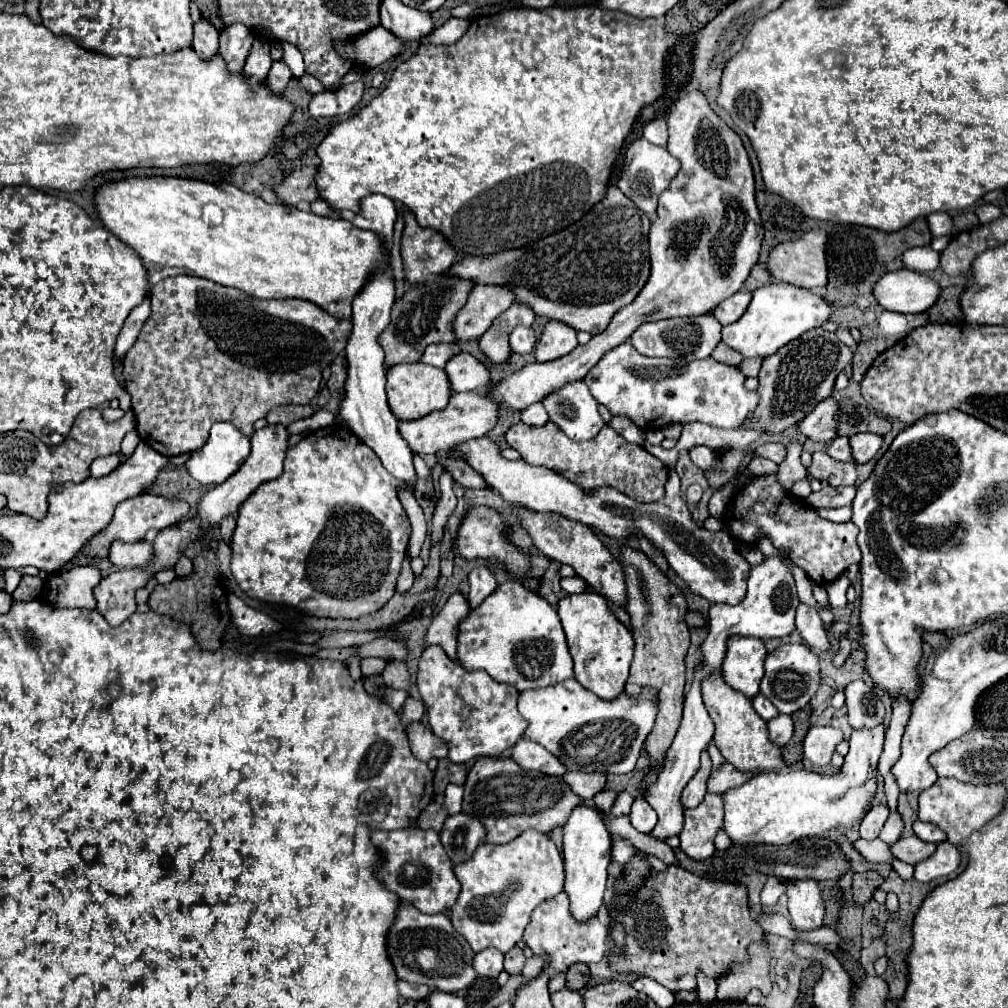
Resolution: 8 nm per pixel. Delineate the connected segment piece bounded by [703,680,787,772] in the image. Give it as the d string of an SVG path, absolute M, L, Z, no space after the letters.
M707 680L707 684L703 684L703 702L707 704L711 720L715 722L713 742L723 754L723 758L731 762L737 770L779 772L787 768L787 762L783 760L783 754L781 754L781 746L769 740L767 722L755 712L755 708L751 706L751 700L747 700L743 694L729 688L723 680Z

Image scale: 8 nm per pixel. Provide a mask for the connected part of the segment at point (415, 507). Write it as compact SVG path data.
M409 489L399 490L399 499L411 523L411 536L407 551L411 558L419 557L421 548L427 537L427 522L423 509Z

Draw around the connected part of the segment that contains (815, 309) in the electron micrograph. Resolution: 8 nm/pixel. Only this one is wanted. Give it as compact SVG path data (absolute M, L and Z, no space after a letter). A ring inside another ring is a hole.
M773 282L753 292L751 304L735 324L723 326L723 342L735 352L739 352L743 358L767 358L773 356L787 342L799 338L803 332L821 326L831 316L831 312L833 310L823 300L823 296L817 296L793 284Z

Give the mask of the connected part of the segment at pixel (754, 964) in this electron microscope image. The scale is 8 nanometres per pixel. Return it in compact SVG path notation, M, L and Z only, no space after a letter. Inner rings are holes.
M765 940L751 944L751 962L733 968L729 976L723 976L717 984L717 1000L745 1000L751 988L757 988L767 996L771 992L771 978L769 978L769 956L771 952L765 948Z

